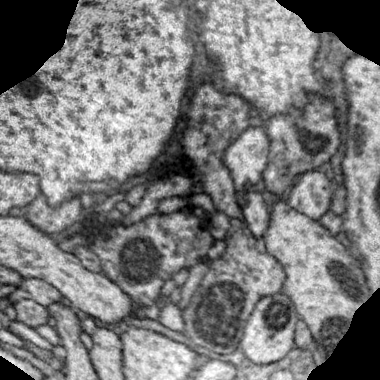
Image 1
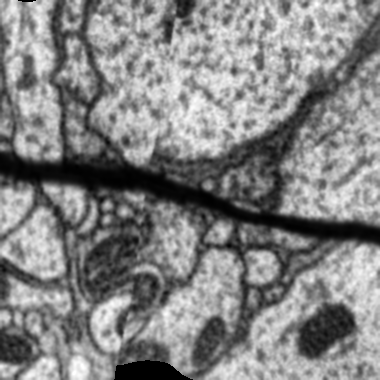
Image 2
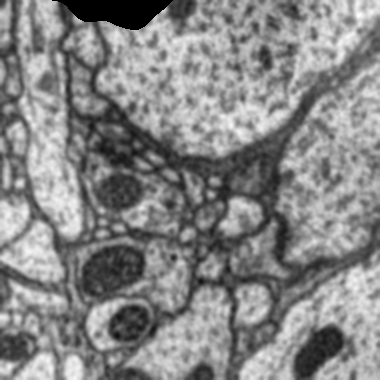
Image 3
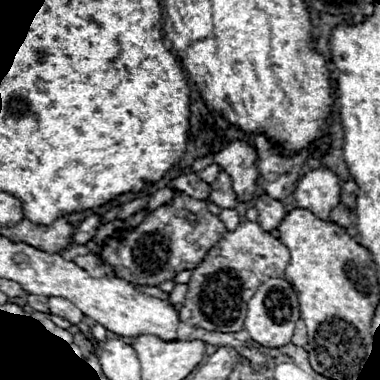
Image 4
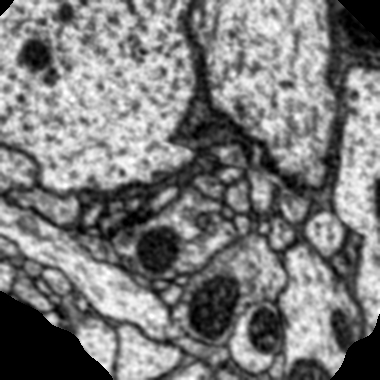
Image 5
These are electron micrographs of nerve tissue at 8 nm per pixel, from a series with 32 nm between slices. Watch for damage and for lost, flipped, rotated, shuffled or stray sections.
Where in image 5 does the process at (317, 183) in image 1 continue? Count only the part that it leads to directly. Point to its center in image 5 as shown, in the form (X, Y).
(327, 231)

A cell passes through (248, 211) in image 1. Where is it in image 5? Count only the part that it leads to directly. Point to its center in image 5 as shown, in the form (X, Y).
(282, 235)

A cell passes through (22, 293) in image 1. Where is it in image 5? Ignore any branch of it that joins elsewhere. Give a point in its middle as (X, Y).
(58, 282)

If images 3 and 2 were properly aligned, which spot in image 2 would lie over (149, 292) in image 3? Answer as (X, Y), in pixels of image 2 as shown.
(158, 257)

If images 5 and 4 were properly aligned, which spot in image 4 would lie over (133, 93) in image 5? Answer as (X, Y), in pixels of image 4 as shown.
(136, 110)

